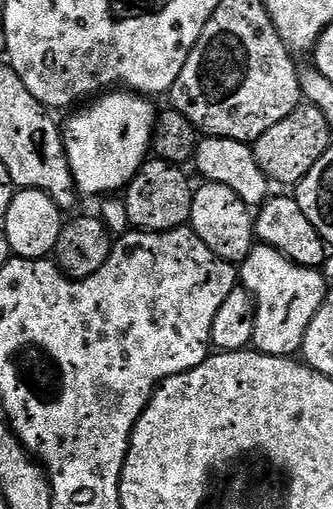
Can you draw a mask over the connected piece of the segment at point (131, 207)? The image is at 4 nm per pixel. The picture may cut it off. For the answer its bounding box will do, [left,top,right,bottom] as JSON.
[124,159,194,232]

